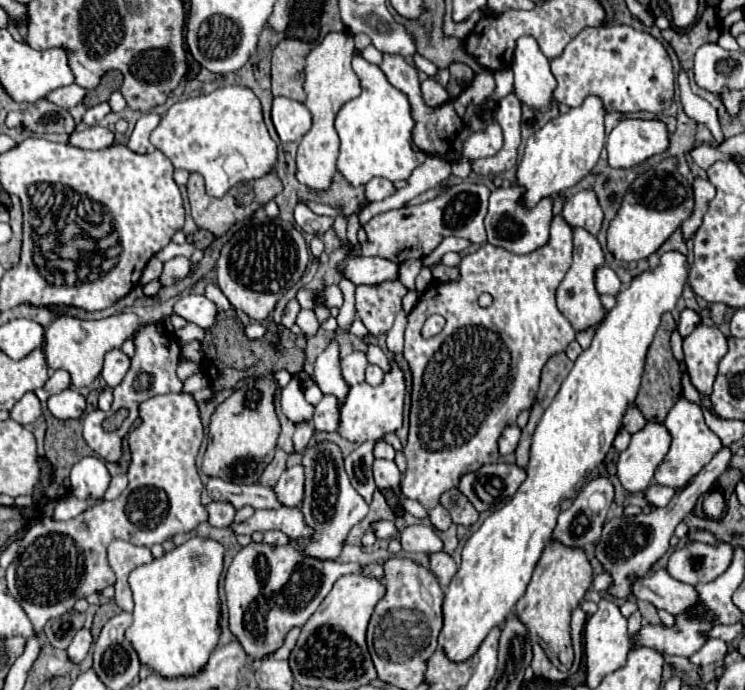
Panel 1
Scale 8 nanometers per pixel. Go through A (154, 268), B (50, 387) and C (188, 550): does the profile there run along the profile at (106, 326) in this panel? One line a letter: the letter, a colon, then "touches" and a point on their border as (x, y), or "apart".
A: apart
B: touches (65, 371)
C: apart

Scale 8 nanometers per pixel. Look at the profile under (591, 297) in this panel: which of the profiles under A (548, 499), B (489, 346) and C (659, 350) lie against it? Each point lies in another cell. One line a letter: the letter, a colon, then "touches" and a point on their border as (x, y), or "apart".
A: touches (602, 319)
B: touches (561, 282)
C: apart

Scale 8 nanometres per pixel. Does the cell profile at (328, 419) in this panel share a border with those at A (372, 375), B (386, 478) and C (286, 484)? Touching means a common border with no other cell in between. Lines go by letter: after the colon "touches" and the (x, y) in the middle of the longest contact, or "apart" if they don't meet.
A: apart
B: apart
C: apart

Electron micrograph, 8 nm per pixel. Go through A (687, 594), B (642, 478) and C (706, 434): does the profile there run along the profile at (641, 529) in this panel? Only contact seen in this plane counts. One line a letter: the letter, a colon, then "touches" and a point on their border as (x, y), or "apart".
A: touches (629, 588)
B: apart
C: touches (700, 469)

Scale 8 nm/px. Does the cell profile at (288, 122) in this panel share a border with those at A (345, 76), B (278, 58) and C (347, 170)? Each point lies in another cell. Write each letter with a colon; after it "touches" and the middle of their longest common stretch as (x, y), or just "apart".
A: touches (311, 120)
B: touches (290, 98)
C: apart

